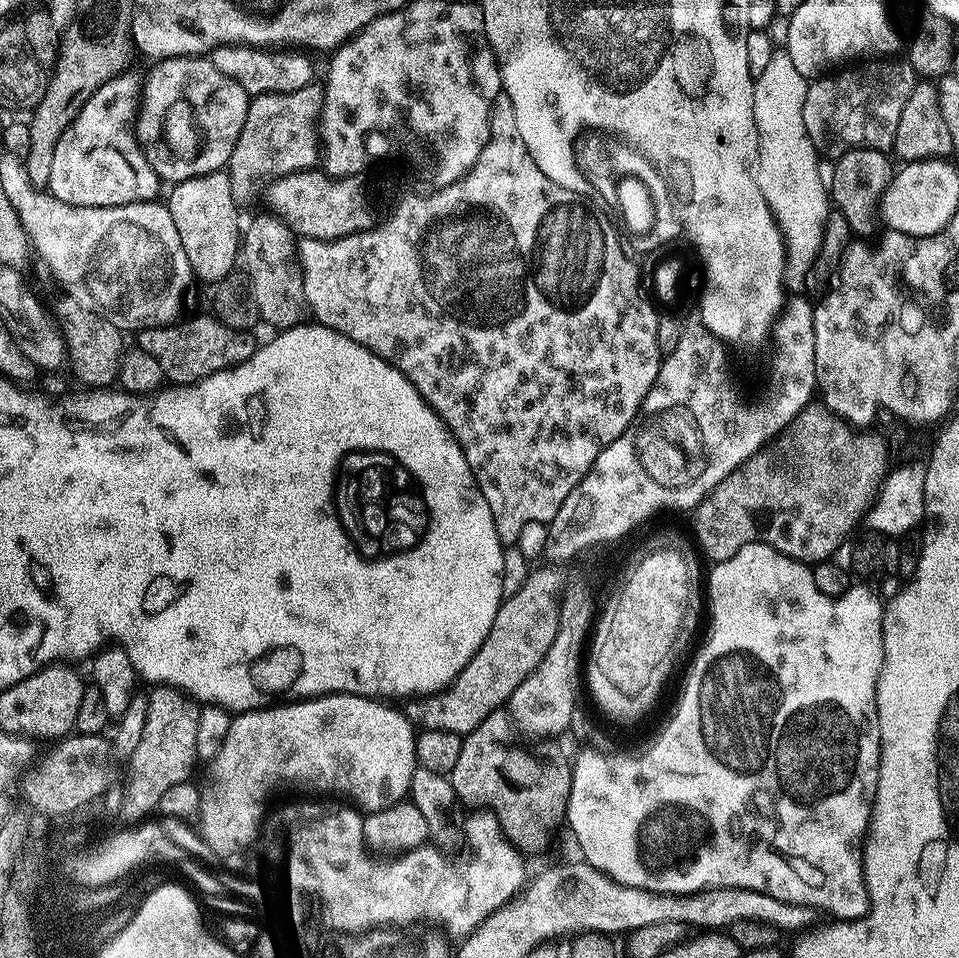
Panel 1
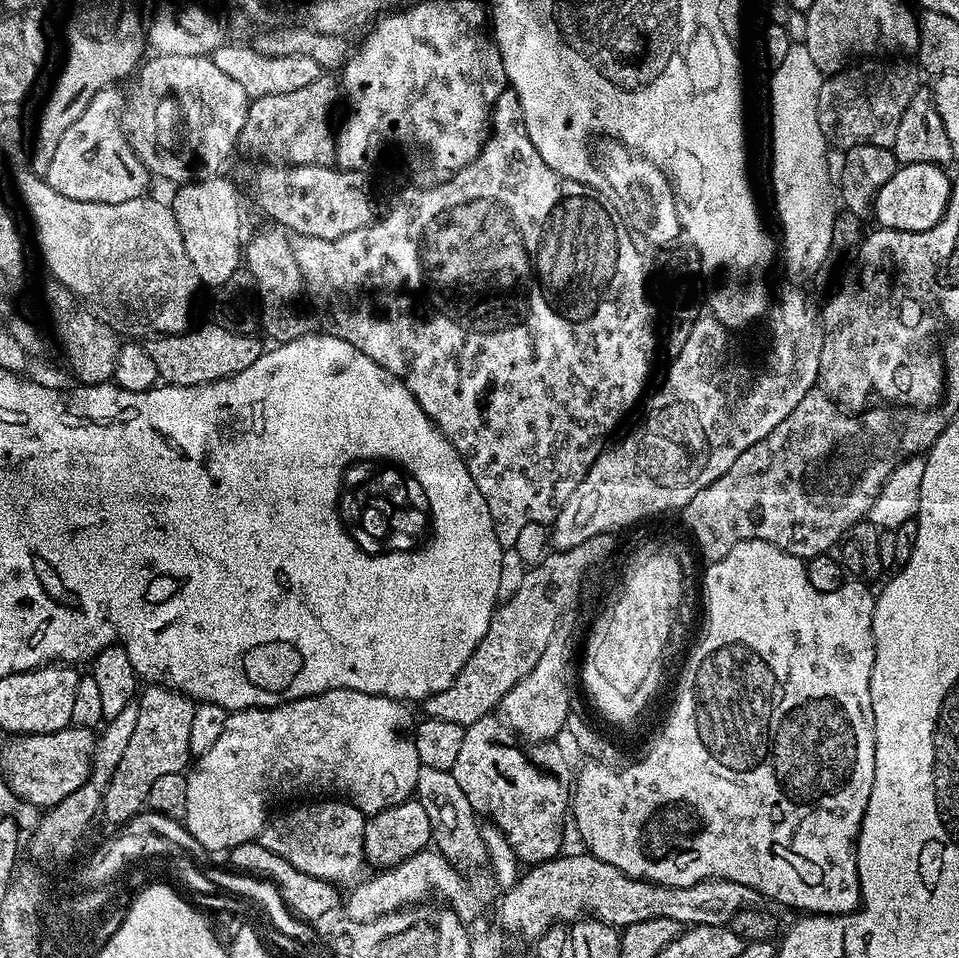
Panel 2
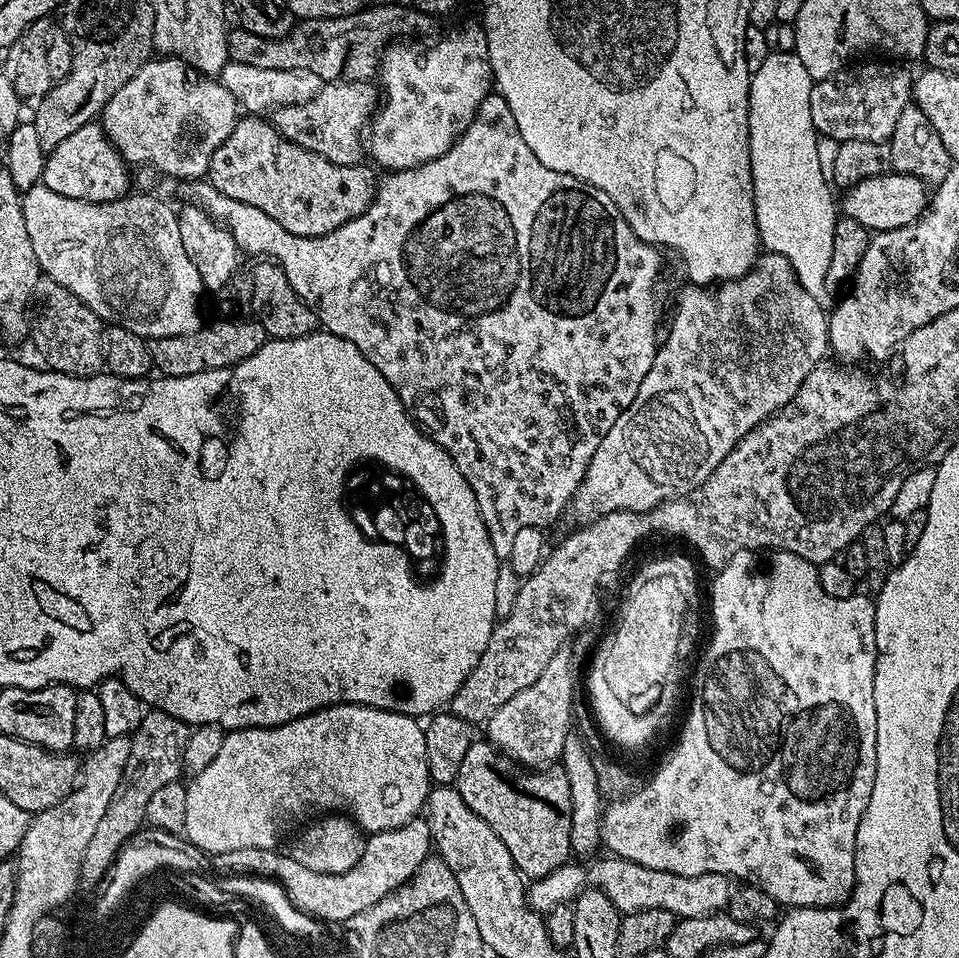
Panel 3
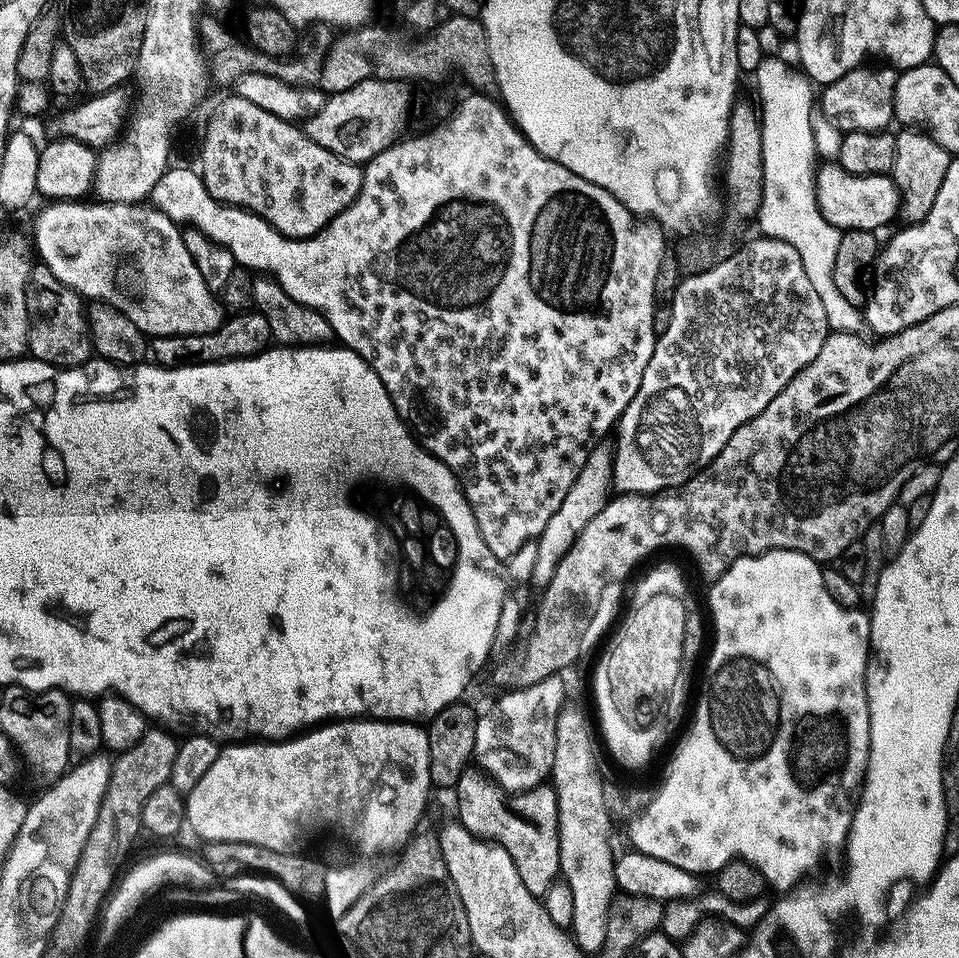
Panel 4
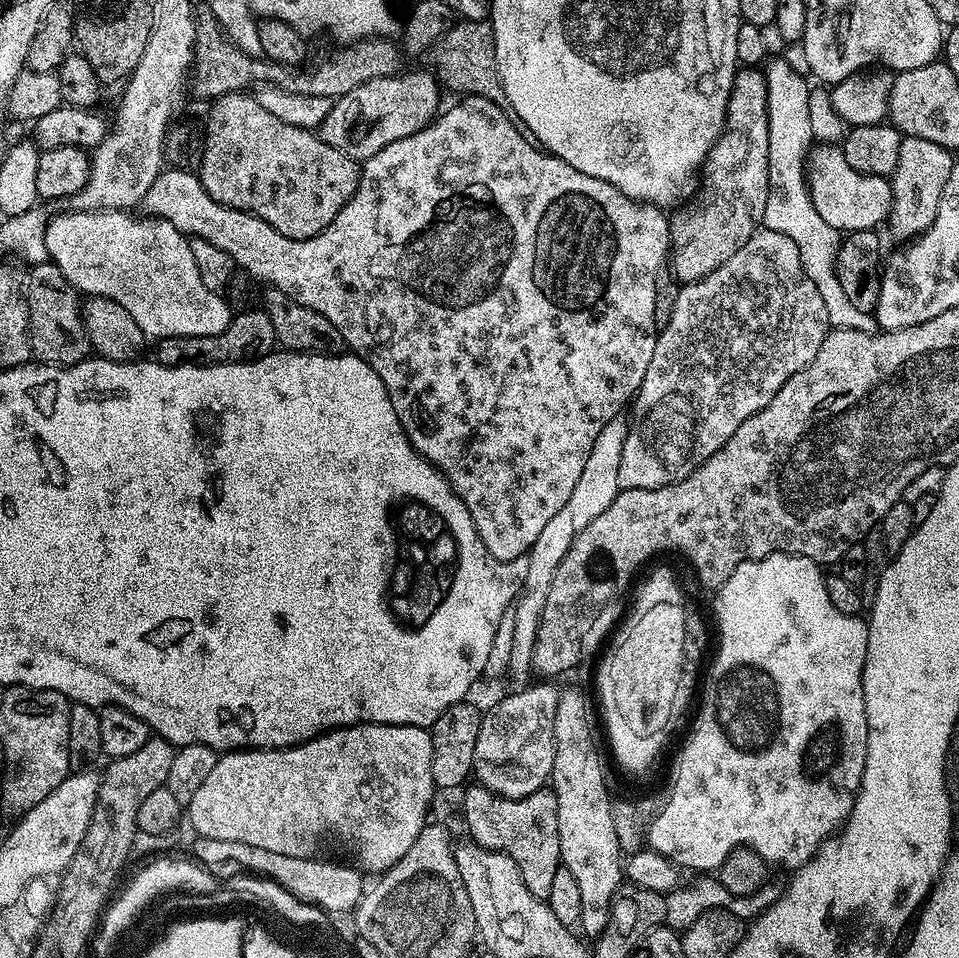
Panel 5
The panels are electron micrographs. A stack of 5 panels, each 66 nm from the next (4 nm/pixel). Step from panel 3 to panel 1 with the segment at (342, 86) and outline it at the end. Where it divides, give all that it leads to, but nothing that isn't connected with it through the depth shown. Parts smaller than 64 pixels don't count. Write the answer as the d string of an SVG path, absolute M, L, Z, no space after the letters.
M316 82L302 86L302 90L271 92L249 99L242 134L238 134L238 142L226 165L234 203L252 204L265 195L268 185L277 177L317 167L321 99L322 88Z

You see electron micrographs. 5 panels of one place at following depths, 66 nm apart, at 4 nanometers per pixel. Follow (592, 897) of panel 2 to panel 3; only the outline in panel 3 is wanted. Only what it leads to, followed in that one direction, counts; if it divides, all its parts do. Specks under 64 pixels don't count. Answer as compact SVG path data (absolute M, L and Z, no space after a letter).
M607 859L590 865L588 872L582 865L569 862L540 880L531 881L526 888L529 908L533 912L547 914L559 904L575 901L587 884L604 892L621 914L642 910L670 910L670 914L689 920L723 913L732 900L733 881L722 874L707 872L697 876L683 876L670 874L666 870L650 870L650 866L638 866L638 862Z

